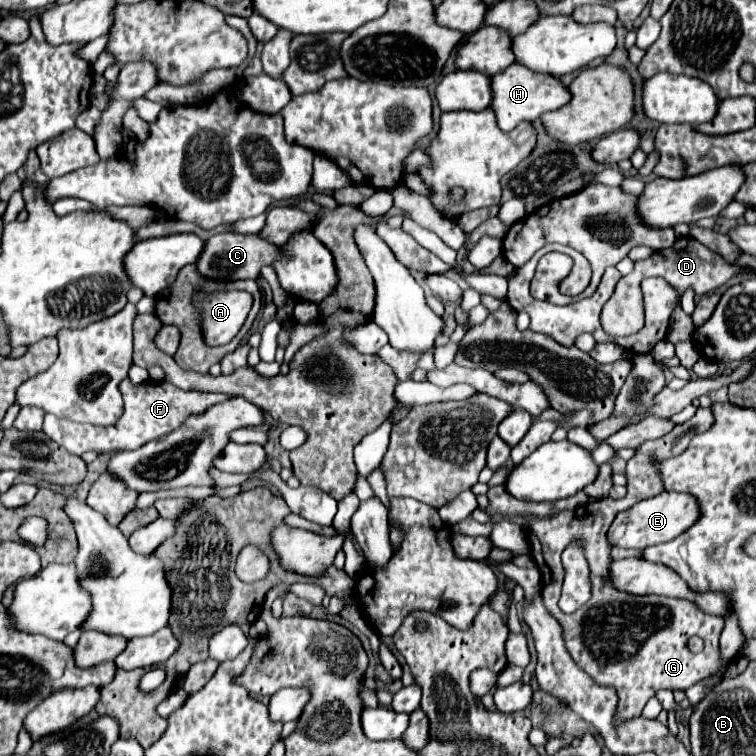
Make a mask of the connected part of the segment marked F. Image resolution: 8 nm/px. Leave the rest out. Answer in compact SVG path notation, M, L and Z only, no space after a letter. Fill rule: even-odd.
M125 378L119 385L124 401L123 416L113 426L91 426L91 424L77 424L71 420L57 418L53 414L45 414L43 432L55 440L59 446L63 446L67 452L81 456L83 452L95 450L97 454L117 452L117 450L135 450L147 444L149 440L155 440L163 434L169 434L171 430L179 428L189 416L205 412L205 408L211 408L213 404L219 404L221 400L229 400L229 394L211 394L211 392L197 392L197 390L181 390L169 382L145 382L145 384L131 384L129 378Z

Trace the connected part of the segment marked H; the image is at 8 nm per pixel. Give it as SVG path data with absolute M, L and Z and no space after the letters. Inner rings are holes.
M511 64L507 70L493 76L493 102L491 108L497 114L499 128L511 132L523 120L537 120L541 114L561 108L571 100L569 88L557 76L545 76L541 72L529 72L523 64Z

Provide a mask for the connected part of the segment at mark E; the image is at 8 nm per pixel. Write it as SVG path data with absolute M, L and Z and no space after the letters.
M661 492L659 496L641 500L633 508L619 512L607 532L607 538L613 546L643 550L643 548L677 538L681 532L689 530L691 524L695 524L699 520L699 516L701 516L701 508L699 508L695 496L681 494L681 492Z

